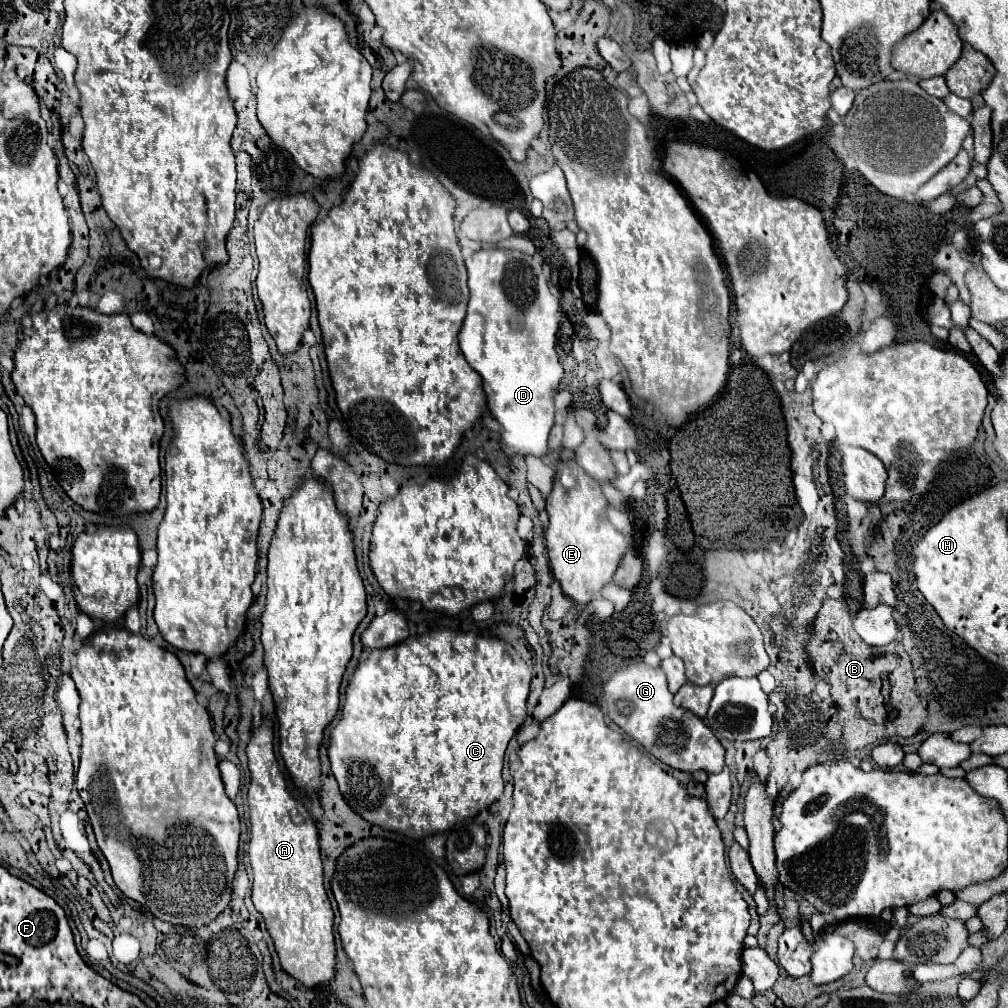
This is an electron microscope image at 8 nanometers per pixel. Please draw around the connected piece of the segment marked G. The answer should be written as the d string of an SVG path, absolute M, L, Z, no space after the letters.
M632 663L616 671L604 685L604 699L608 703L608 717L664 765L684 773L722 771L724 747L700 717L672 703L672 693L666 687L666 677L660 667Z

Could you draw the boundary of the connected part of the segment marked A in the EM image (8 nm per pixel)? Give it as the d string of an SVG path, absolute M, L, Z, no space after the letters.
M262 719L260 727L252 731L252 739L246 749L250 767L248 807L252 839L248 855L254 873L252 903L266 921L266 929L274 941L282 969L304 987L312 989L318 985L328 985L334 979L334 911L322 881L316 825L302 801L296 801L288 791L286 779L272 749L272 739L272 723Z

